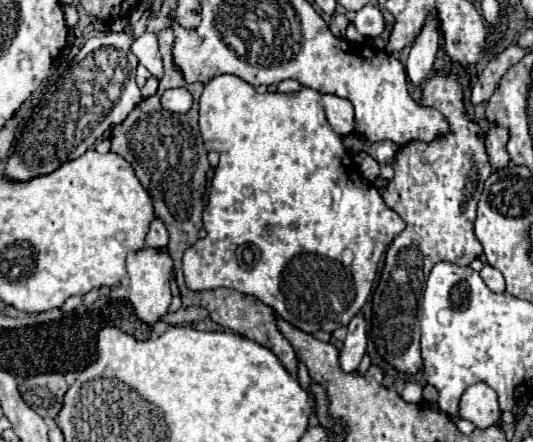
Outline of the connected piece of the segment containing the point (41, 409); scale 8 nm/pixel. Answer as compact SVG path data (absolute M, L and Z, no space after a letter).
M39 374L27 378L19 390L29 408L33 408L41 418L55 420L63 408L63 398L69 384L63 374Z

